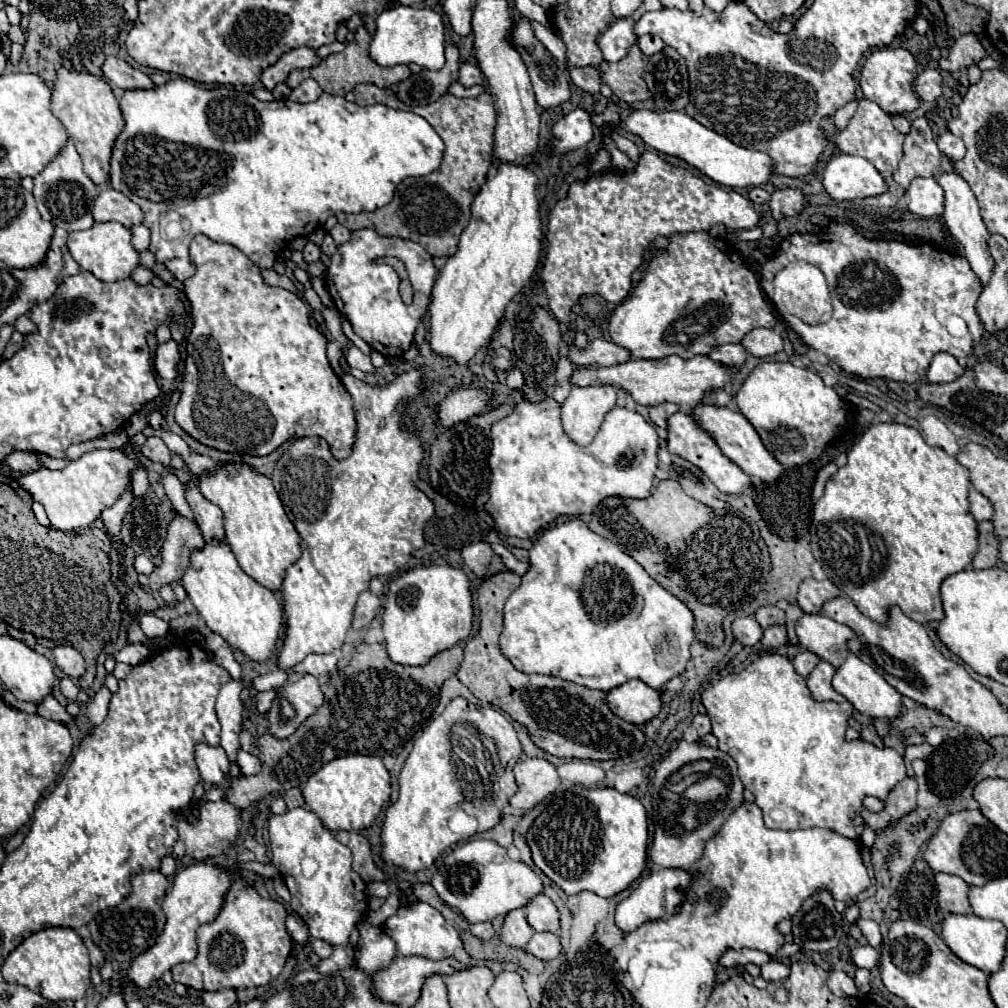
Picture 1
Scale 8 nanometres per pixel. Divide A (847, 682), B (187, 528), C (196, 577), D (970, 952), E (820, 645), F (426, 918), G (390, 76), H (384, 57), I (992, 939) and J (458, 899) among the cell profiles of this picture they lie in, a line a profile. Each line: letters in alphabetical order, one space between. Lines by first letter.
A
B
C
D I
E
F
G
H
J

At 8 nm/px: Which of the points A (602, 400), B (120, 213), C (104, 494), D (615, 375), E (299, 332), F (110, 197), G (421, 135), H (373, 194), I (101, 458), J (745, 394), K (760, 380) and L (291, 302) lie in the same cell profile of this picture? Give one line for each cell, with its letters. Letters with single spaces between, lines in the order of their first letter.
A
B F
C I
D
E L
G H
J K

